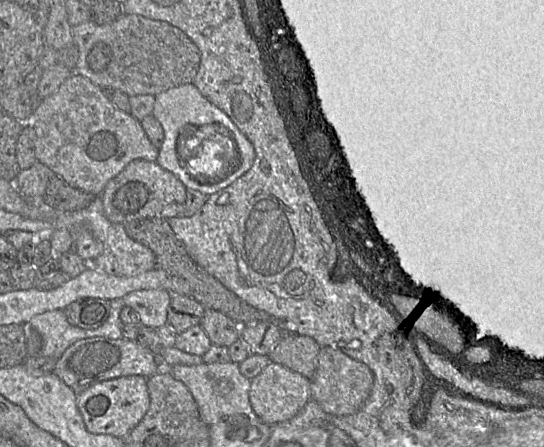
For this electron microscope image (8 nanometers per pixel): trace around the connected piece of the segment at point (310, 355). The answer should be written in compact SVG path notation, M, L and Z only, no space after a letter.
M284 333L269 354L269 360L311 379L315 373L320 348L309 336Z

